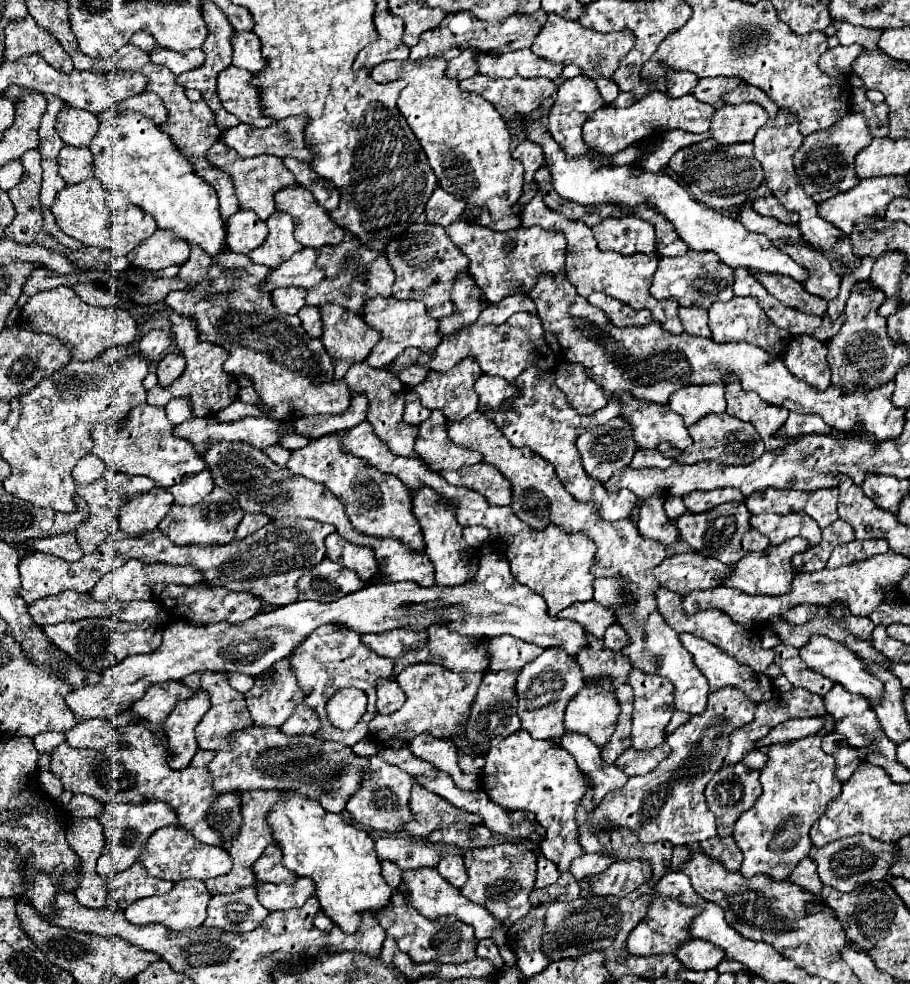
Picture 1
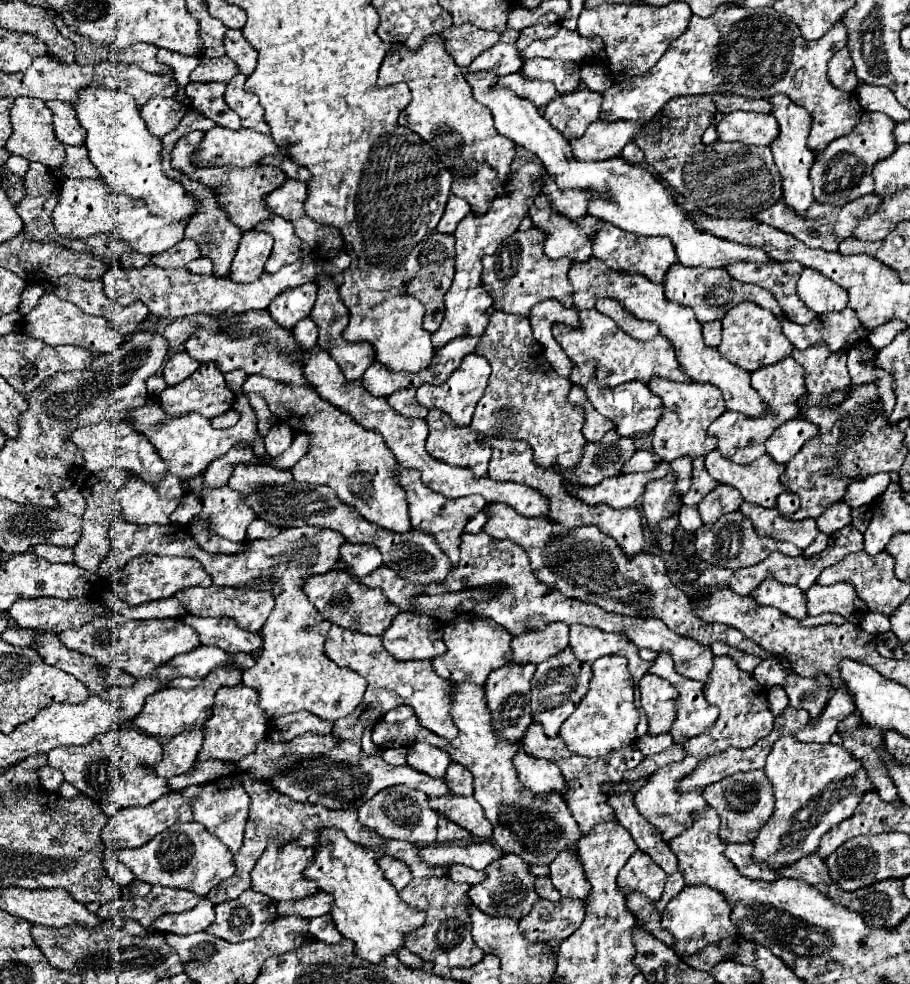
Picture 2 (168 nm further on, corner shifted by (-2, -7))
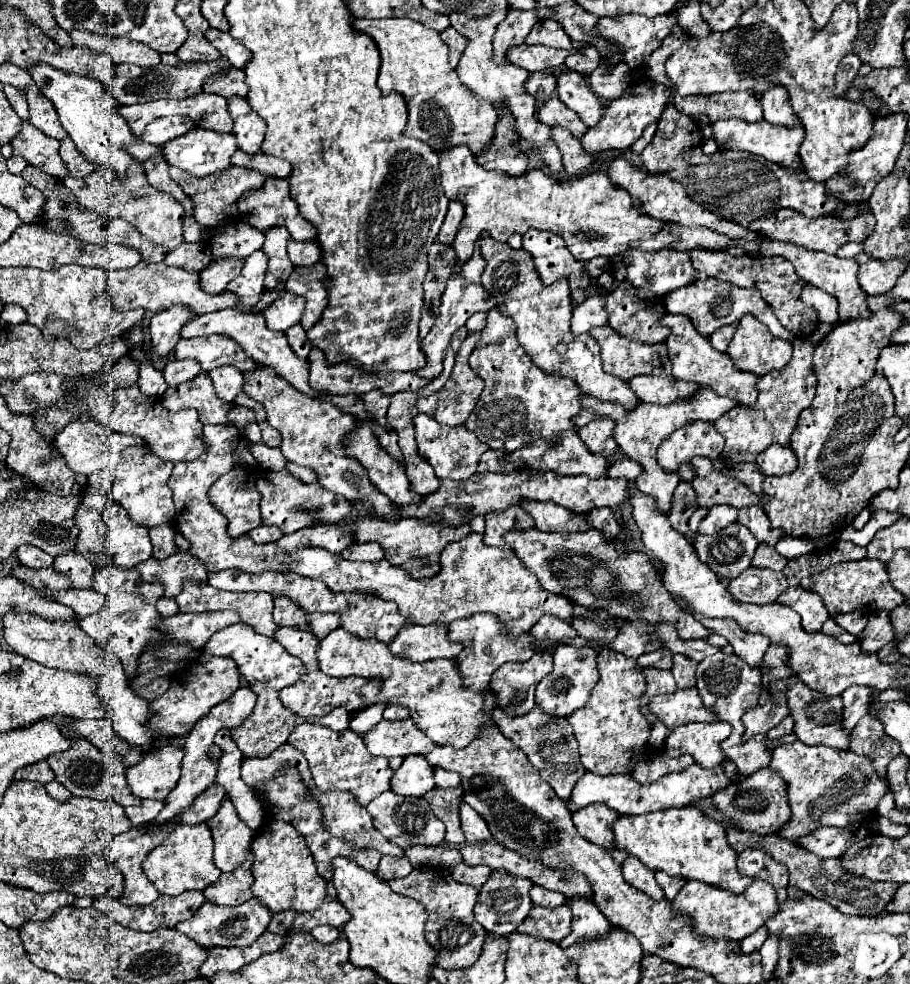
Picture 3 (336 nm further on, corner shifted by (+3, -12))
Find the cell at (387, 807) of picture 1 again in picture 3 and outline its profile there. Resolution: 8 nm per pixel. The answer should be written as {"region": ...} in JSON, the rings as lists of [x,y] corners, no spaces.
{"region":[[[387,791],[381,797],[373,799],[367,805],[367,811],[373,817],[375,829],[381,831],[389,841],[393,841],[395,845],[399,845],[403,849],[413,847],[413,845],[439,845],[445,839],[443,821],[439,821],[431,813],[427,801],[423,797],[401,797],[401,795],[395,795],[393,791]]]}

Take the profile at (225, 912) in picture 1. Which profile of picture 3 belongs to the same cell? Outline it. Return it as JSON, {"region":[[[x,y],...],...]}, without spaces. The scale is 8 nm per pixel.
{"region":[[[251,899],[237,907],[223,907],[205,901],[205,905],[201,905],[191,919],[179,923],[175,929],[189,935],[203,947],[249,947],[257,937],[261,937],[267,931],[269,921],[269,909],[263,907],[257,899]]]}

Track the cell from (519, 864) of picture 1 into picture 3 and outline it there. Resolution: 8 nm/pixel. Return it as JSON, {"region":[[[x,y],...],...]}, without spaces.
{"region":[[[493,871],[489,881],[479,889],[479,899],[475,905],[475,919],[487,929],[487,933],[495,933],[495,935],[513,933],[517,929],[517,925],[523,923],[529,909],[533,907],[533,903],[529,899],[531,887],[533,887],[533,883],[529,879],[515,877],[515,875],[509,875],[503,871]]]}

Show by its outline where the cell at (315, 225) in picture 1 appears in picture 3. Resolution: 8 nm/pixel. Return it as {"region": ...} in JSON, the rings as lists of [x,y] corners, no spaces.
{"region":[[[265,177],[265,183],[261,189],[251,191],[247,197],[241,197],[237,201],[239,207],[239,219],[247,221],[259,231],[267,231],[271,227],[287,227],[291,237],[295,241],[313,241],[317,237],[317,229],[299,215],[297,203],[289,195],[289,181],[287,179],[277,179],[277,177]]]}

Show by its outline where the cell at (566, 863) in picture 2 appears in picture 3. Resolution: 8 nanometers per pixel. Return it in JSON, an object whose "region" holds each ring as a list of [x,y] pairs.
{"region":[[[569,899],[567,905],[573,911],[573,923],[571,935],[567,935],[559,943],[563,949],[571,947],[575,941],[605,937],[607,929],[611,929],[611,923],[605,919],[603,913],[599,913],[599,907],[591,899]]]}

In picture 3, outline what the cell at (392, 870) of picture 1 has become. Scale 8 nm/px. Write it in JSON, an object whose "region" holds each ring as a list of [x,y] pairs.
{"region":[[[383,855],[381,863],[379,863],[379,877],[383,877],[385,881],[397,879],[397,877],[407,877],[413,871],[413,865],[405,859],[405,857],[389,857]]]}

